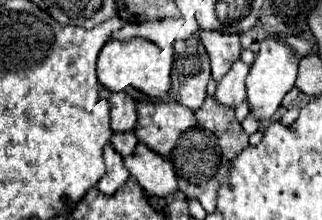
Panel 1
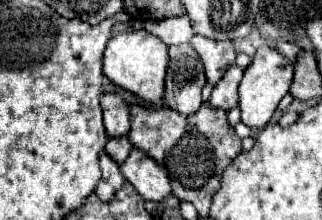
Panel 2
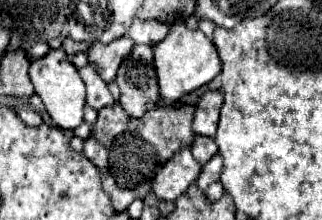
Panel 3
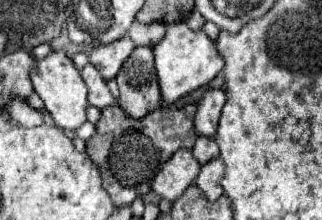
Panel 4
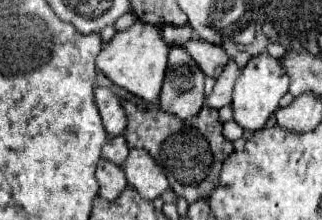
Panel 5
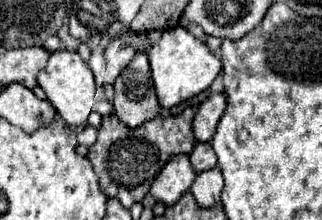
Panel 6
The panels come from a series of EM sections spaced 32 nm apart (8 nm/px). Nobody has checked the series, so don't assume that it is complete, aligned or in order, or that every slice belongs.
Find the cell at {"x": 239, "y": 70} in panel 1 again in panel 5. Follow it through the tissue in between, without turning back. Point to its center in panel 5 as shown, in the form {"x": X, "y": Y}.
{"x": 221, "y": 96}

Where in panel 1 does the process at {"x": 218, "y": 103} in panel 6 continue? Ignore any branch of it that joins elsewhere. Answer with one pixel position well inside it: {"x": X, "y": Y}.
{"x": 123, "y": 109}

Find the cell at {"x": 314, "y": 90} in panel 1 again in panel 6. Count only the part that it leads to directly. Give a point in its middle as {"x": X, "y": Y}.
{"x": 21, "y": 65}

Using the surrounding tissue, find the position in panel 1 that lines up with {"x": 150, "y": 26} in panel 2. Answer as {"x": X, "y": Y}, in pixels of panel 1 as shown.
{"x": 145, "y": 31}

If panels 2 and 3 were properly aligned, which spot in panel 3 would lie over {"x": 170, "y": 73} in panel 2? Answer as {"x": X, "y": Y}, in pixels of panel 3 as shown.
{"x": 151, "y": 73}

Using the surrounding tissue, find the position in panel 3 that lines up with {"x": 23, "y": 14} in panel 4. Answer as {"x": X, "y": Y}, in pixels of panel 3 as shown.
{"x": 23, "y": 14}

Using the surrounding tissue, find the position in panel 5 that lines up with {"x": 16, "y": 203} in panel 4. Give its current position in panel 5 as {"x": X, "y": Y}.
{"x": 305, "y": 203}

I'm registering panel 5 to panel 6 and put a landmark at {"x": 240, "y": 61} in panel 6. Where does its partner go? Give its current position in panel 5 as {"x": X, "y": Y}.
{"x": 77, "y": 55}

